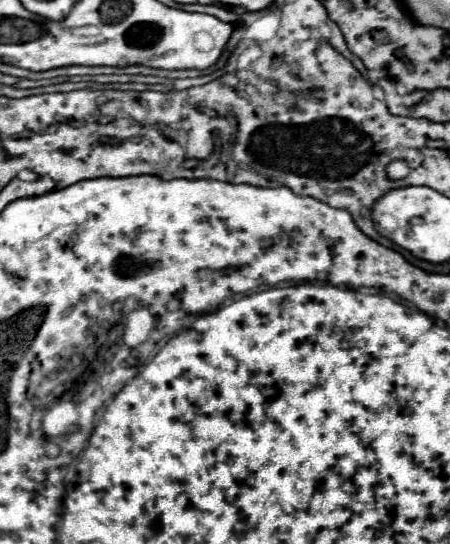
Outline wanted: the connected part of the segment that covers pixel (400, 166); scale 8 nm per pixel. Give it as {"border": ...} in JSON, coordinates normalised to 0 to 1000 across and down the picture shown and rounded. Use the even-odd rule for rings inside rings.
{"border":[[[873,296],[873,300],[864,300],[864,307],[860,307],[860,322],[864,322],[869,329],[891,329],[891,325],[900,325],[904,318],[909,318],[909,307],[904,307],[900,296]]]}

